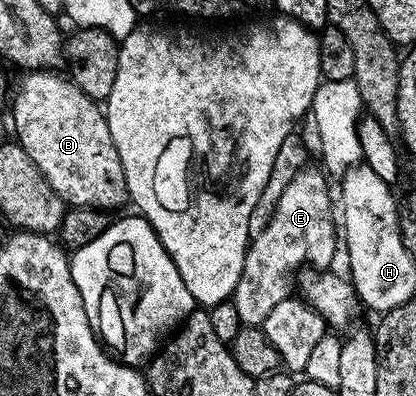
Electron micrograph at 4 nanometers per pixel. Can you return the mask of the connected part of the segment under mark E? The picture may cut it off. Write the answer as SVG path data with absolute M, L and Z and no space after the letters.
M307 165L297 172L277 201L275 212L264 231L250 240L241 279L237 281L233 296L237 317L241 317L248 327L262 327L271 310L292 294L291 274L296 270L295 275L304 266L303 262L315 269L332 266L335 235L337 239L337 223L331 220L333 191L327 188L328 176L318 166L315 167Z

